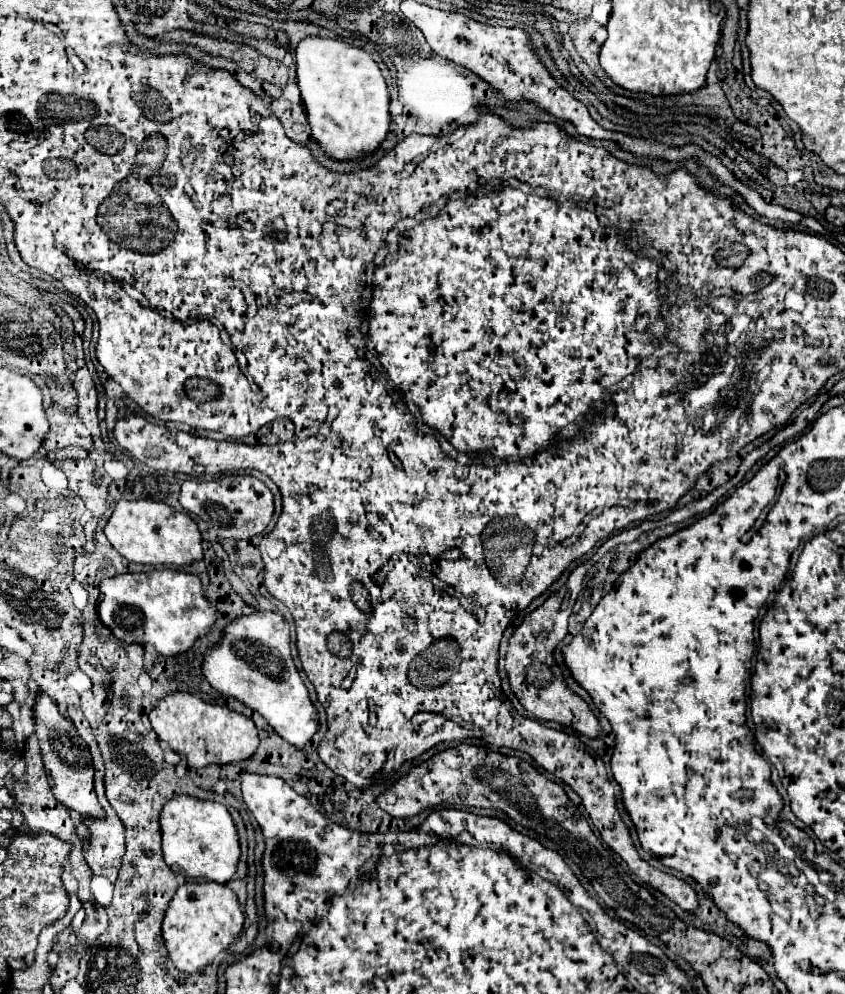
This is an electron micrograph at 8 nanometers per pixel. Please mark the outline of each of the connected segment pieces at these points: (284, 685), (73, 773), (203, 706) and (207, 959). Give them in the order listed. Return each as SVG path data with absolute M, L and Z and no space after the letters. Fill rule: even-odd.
M254 612L236 618L226 626L222 642L206 654L202 670L216 692L236 698L244 706L262 714L288 744L304 748L318 732L318 710L294 666L290 654L290 626L282 614Z
M42 696L34 708L38 708L36 710L36 736L40 740L40 754L42 754L50 784L52 784L54 798L68 810L74 810L82 816L106 818L106 814L94 794L94 784L92 784L94 768L92 768L92 758L90 758L88 746L78 736L76 728L58 712L58 706L54 702L50 702L48 696Z
M170 692L150 712L150 724L156 736L170 744L188 766L202 768L208 764L228 764L248 760L258 748L258 732L250 718L224 706L208 704L186 692Z
M186 882L182 884L162 922L162 936L168 948L168 954L174 962L174 966L184 974L194 974L212 964L212 960L226 950L232 942L236 942L238 934L244 926L244 914L238 904L236 894L222 884L216 882Z

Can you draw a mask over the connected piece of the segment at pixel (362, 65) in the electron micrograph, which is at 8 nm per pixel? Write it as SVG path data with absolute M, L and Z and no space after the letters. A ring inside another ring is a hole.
M318 36L304 38L294 52L312 140L332 160L360 160L374 154L390 130L390 96L372 56L356 46Z

